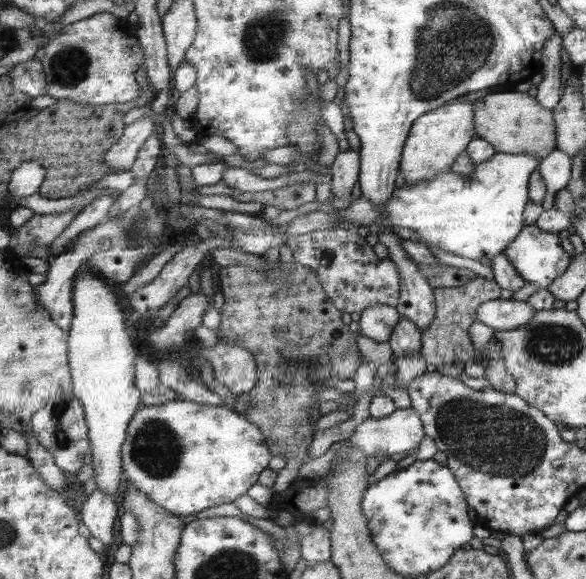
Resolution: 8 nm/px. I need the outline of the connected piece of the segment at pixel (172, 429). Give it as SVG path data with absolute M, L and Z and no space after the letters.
M174 399L163 404L144 404L138 409L133 419L130 421L130 425L126 429L126 441L122 445L122 473L129 478L130 485L138 486L138 490L141 493L146 493L146 496L154 501L157 505L161 505L169 514L175 516L189 516L191 514L199 513L209 507L215 507L215 505L223 505L223 503L231 503L241 497L246 491L257 482L257 478L261 471L268 467L268 463L271 457L270 446L266 441L262 430L258 428L254 422L251 422L248 418L244 418L242 414L238 414L236 409L232 409L227 405L203 405L198 402L193 402L183 399Z

